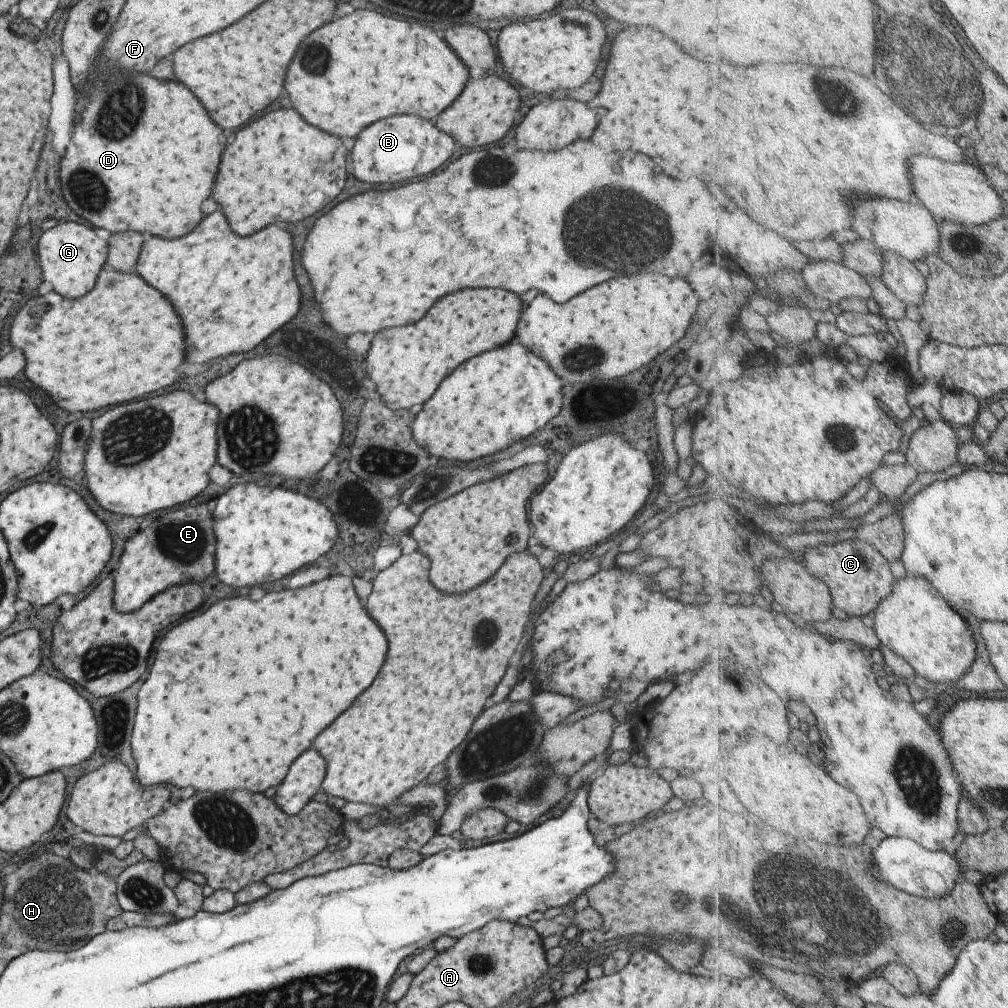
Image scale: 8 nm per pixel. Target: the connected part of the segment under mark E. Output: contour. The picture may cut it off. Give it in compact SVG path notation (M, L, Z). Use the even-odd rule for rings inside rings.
M189 506L183 510L175 510L163 514L153 520L145 532L125 544L117 562L117 569L112 573L112 606L119 613L130 613L137 610L146 600L163 592L173 585L181 583L201 583L213 570L213 553L215 537L211 528L211 514L201 506Z

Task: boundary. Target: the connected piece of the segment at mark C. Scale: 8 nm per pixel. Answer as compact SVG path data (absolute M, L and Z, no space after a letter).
M849 539L845 542L834 542L832 545L817 546L806 554L807 567L813 574L828 583L832 589L834 604L843 609L849 616L875 614L881 601L892 592L896 583L891 572L889 560L873 544L863 539Z

